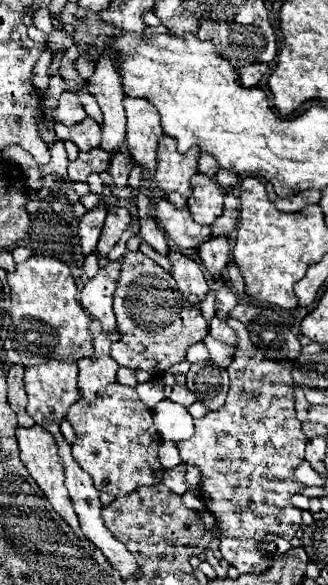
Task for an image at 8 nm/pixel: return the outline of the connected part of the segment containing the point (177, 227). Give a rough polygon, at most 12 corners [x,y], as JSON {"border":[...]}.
{"border":[[168,203],[160,227],[178,251],[196,249],[212,237],[188,209]]}

